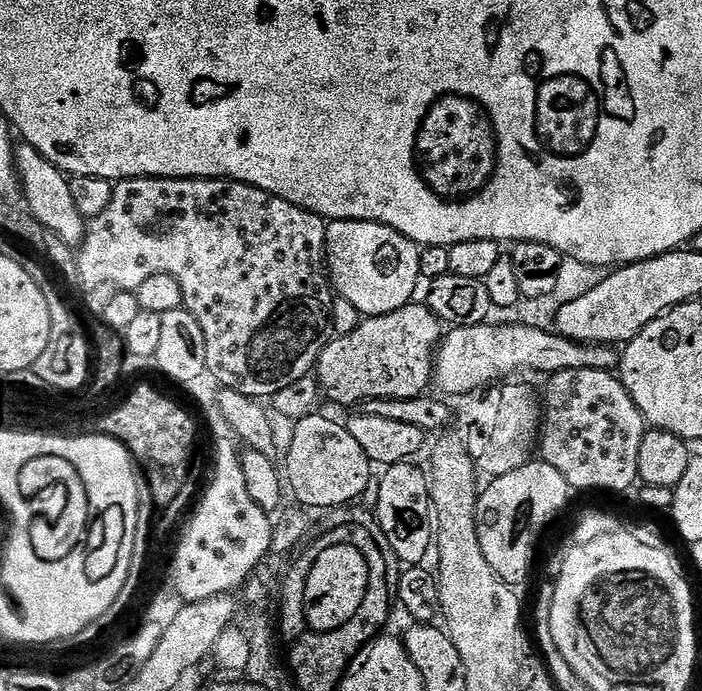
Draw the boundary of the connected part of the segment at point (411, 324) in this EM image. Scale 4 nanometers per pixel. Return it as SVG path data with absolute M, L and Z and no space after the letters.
M413 302L390 314L361 319L358 330L345 336L329 339L316 362L314 375L320 381L320 390L336 404L363 406L368 400L405 400L418 398L429 391L434 380L436 353L446 335L445 325L424 302Z

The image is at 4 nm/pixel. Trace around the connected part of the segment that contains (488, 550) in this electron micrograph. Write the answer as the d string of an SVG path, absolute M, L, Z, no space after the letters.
M533 459L531 464L518 466L510 474L489 479L483 485L476 502L476 525L478 542L486 562L507 584L521 586L532 572L536 560L536 543L544 532L544 527L568 504L570 489L566 478L545 464L543 459Z

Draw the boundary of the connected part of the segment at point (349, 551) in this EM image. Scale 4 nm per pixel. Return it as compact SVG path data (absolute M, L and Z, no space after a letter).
M345 542L331 546L319 555L318 562L310 570L310 578L306 581L303 595L304 616L307 627L314 632L338 630L338 626L346 626L358 606L364 604L368 589L368 567L366 558L354 546Z

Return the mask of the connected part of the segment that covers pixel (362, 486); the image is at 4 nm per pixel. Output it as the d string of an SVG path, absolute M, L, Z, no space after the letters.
M324 414L295 421L292 441L288 444L288 474L293 490L291 495L303 507L341 507L356 500L368 488L374 465L368 455L350 438L343 423L335 424Z

